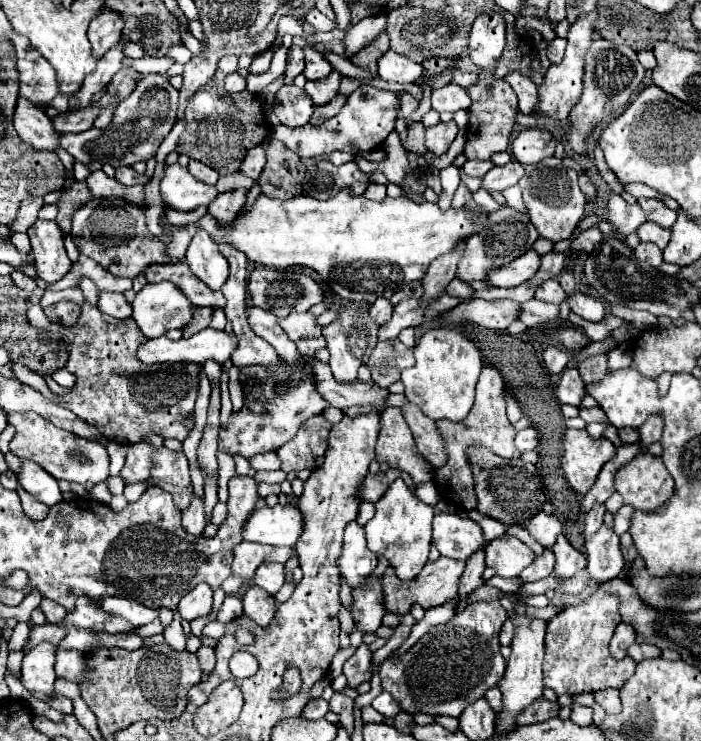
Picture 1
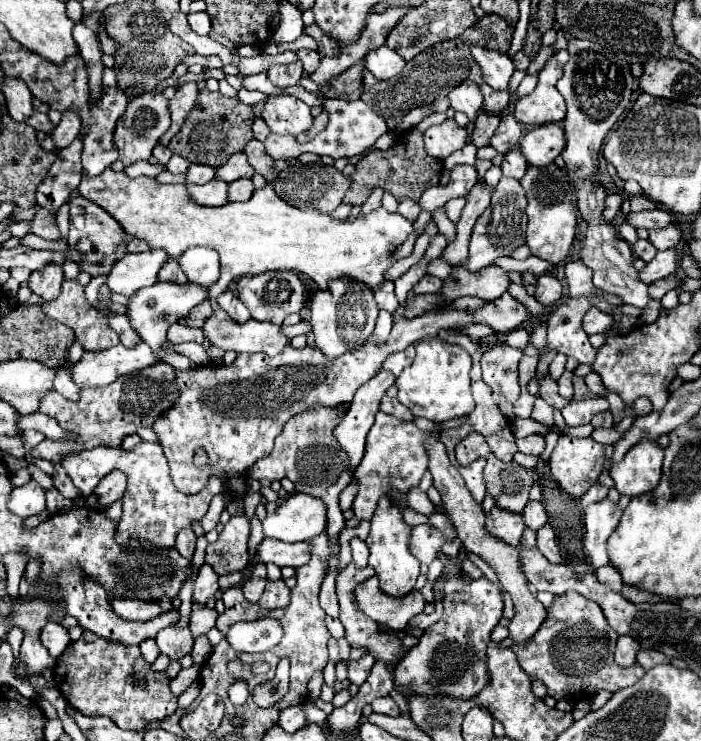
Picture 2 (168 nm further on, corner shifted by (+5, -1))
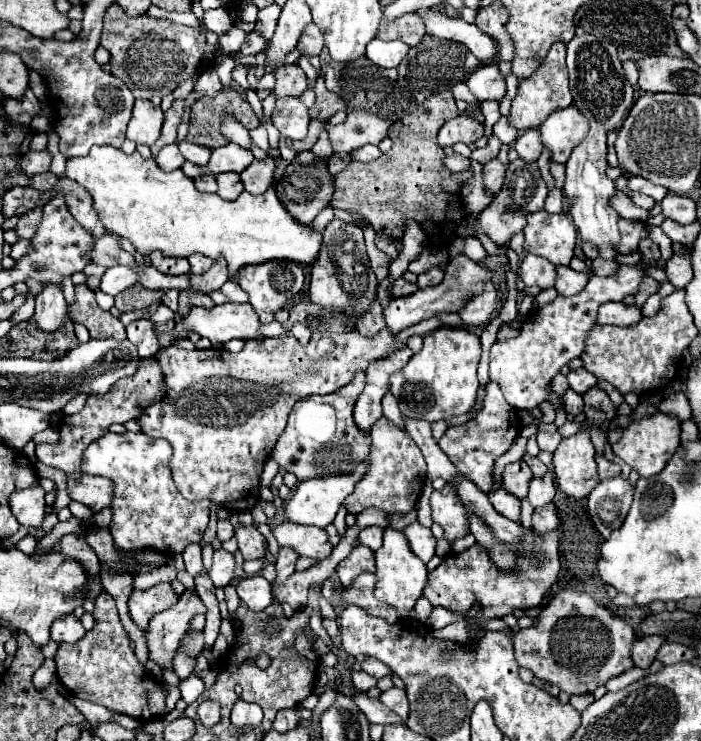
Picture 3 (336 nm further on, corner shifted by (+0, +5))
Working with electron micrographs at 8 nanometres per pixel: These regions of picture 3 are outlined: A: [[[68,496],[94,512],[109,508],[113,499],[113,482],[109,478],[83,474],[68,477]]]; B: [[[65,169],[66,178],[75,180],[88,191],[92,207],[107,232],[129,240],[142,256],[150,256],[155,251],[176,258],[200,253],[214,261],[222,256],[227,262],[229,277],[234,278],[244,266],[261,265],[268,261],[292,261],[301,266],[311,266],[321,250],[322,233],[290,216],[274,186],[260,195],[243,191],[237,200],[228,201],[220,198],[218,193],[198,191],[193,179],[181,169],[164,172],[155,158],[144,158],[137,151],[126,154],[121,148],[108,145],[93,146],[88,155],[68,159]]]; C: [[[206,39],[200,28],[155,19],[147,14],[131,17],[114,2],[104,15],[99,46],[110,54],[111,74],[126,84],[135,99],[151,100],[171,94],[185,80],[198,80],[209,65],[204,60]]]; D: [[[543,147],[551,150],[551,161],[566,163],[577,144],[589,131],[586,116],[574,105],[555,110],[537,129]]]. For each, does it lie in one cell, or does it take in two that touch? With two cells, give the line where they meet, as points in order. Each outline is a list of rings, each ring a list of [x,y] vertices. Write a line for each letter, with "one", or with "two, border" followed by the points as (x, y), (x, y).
A: one
B: one
C: one
D: one

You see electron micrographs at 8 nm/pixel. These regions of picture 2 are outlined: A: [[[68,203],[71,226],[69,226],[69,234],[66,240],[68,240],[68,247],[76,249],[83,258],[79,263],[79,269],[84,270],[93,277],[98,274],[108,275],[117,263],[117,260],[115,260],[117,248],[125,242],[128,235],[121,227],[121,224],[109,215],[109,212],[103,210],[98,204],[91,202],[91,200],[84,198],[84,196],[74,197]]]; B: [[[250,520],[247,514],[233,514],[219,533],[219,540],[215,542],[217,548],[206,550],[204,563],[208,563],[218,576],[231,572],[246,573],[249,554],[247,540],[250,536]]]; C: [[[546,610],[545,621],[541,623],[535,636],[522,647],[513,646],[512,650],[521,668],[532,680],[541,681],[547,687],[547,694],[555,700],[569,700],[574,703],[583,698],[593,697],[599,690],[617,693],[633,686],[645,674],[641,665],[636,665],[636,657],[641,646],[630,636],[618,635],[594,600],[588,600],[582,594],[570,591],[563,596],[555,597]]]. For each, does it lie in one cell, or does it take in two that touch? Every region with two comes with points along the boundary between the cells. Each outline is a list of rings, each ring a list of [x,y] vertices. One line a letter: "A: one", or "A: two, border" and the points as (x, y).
A: one
B: one
C: two, border (618, 635), (615, 640), (613, 659), (621, 666), (635, 665)

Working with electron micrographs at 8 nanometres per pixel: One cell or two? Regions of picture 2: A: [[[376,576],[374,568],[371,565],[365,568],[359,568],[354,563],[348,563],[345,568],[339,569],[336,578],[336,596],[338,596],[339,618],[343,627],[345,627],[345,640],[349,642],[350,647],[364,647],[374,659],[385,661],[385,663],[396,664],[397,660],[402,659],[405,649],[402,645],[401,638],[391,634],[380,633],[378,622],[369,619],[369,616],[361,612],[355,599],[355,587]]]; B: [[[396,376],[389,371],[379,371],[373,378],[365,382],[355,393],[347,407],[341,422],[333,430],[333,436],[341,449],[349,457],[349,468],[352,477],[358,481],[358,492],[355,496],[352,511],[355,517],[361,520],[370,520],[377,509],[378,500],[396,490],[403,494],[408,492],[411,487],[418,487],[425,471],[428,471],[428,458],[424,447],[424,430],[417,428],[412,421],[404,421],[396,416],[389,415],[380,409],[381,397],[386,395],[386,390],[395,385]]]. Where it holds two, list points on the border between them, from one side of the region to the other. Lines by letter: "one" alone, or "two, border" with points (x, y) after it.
A: one
B: two, border (380, 409), (374, 415), (372, 425), (366, 433), (364, 452), (352, 473)

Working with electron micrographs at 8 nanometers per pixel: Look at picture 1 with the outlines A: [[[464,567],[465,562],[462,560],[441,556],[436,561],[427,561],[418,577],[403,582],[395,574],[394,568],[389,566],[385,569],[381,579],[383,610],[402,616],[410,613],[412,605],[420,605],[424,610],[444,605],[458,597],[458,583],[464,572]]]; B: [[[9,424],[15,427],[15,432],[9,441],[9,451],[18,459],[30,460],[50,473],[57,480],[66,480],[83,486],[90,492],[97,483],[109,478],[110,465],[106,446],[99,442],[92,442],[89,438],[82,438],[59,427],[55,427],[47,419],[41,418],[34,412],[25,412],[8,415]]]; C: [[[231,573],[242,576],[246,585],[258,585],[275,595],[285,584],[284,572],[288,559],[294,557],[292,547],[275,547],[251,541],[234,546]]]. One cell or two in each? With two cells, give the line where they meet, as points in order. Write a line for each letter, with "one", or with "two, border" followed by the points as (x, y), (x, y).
A: one
B: one
C: two, border (283, 564), (276, 561), (263, 562), (254, 571), (252, 582)

